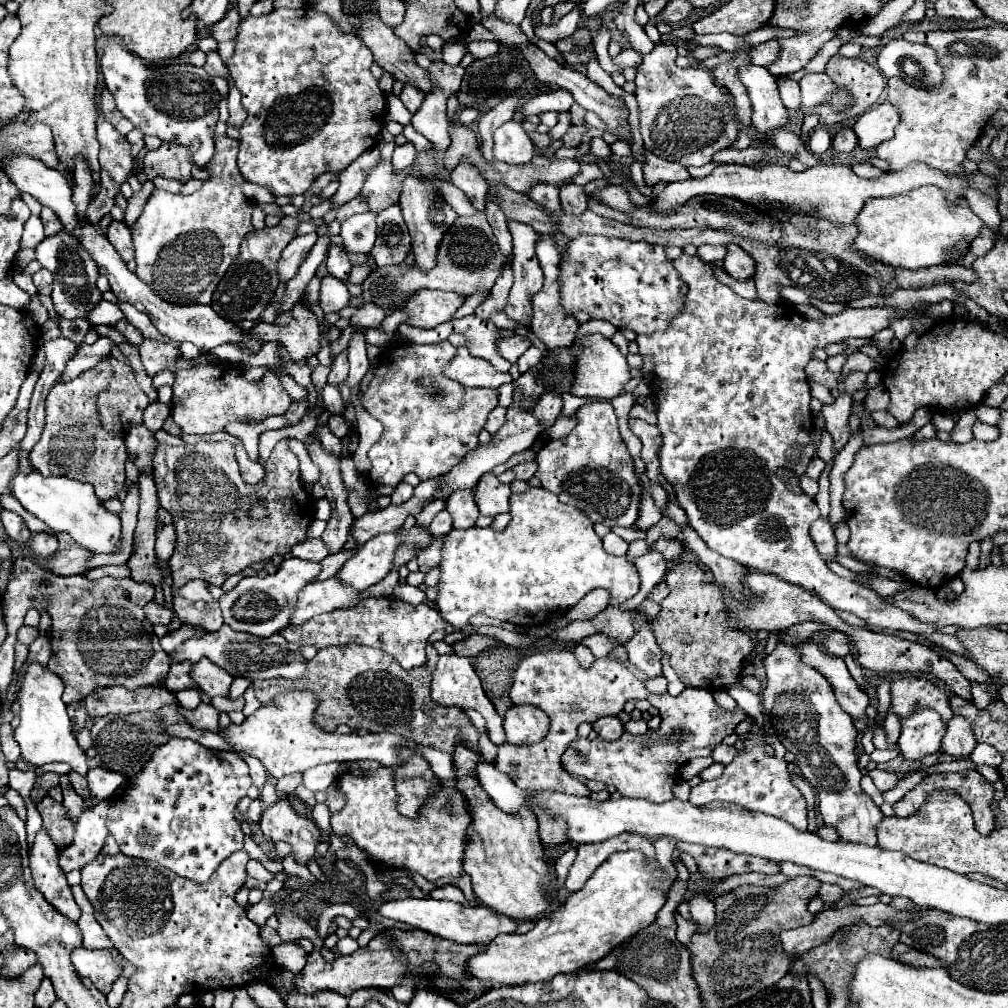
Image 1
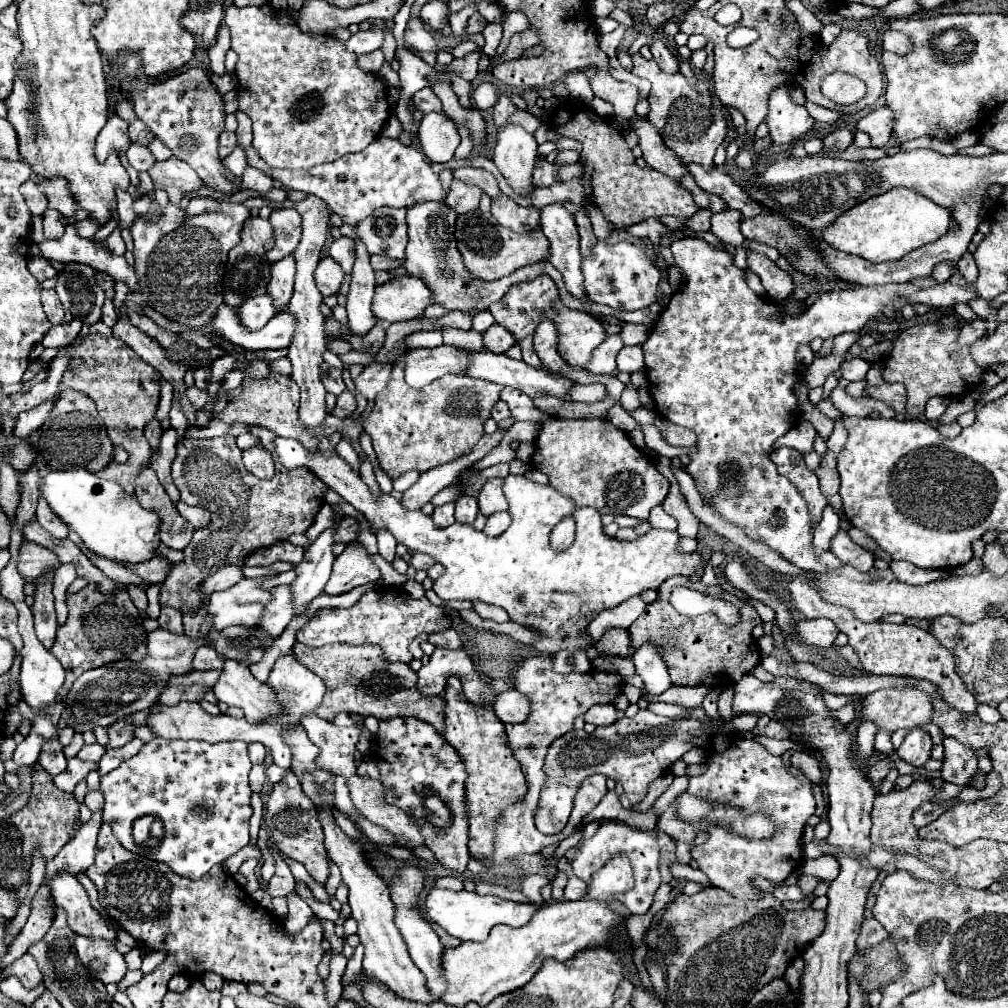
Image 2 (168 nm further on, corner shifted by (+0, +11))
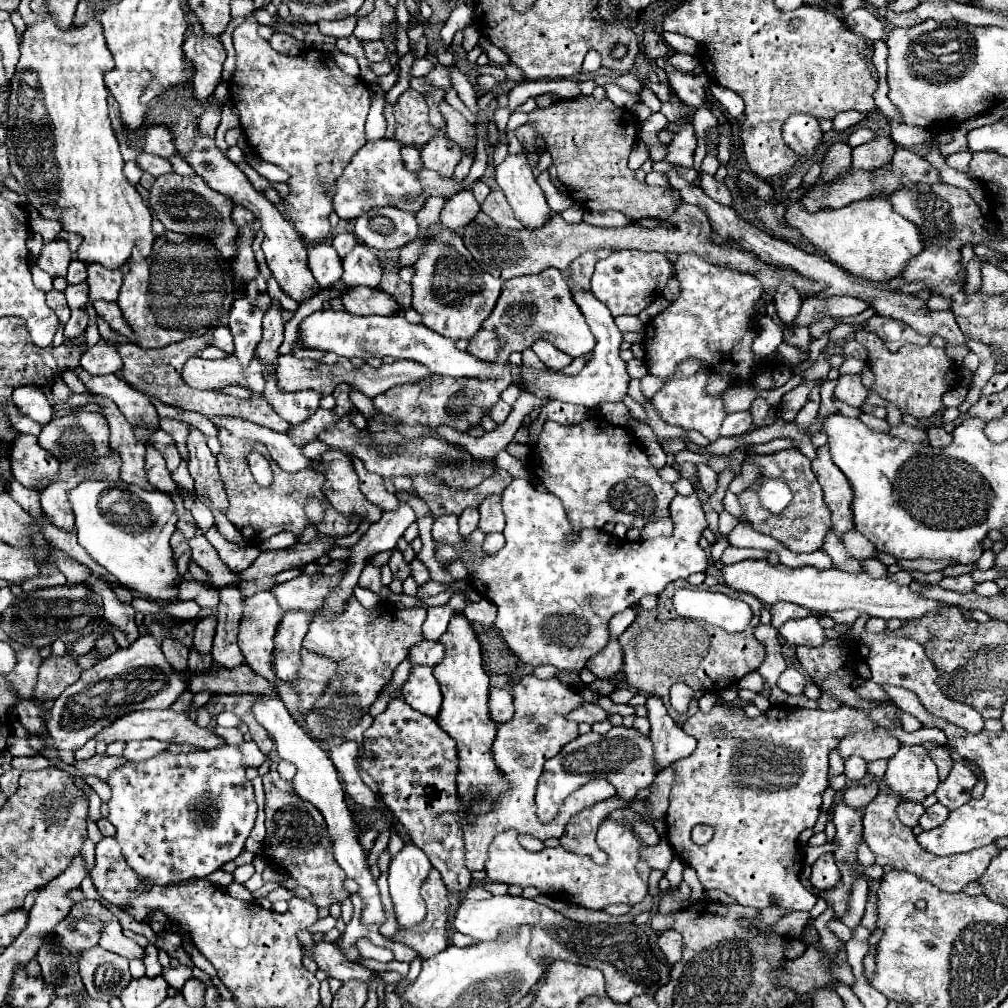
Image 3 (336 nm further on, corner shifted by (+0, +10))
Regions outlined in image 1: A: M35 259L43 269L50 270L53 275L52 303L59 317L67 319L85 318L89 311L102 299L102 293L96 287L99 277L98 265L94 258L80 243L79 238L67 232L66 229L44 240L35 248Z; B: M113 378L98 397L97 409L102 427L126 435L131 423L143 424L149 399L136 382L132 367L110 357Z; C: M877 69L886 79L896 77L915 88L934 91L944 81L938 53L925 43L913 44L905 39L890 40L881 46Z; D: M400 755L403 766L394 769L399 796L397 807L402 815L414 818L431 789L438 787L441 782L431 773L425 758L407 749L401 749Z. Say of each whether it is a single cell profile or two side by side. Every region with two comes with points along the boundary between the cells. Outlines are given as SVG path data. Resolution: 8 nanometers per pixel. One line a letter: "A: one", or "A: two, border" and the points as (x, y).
A: one
B: one
C: one
D: one

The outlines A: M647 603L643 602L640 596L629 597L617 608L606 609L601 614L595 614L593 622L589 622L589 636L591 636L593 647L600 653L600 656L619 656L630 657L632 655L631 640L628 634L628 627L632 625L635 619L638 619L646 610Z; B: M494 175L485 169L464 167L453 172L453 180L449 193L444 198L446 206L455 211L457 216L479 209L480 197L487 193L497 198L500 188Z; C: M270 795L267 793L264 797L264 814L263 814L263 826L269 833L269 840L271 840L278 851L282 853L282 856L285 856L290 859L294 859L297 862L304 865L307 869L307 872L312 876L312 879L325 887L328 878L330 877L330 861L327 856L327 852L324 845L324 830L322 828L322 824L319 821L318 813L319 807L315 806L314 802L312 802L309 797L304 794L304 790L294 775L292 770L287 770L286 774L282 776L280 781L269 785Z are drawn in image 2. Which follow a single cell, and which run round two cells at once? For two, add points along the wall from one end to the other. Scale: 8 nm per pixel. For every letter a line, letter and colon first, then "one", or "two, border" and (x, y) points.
A: two, border (626, 629), (611, 627), (593, 644)
B: two, border (453, 179), (457, 178), (477, 186), (483, 192)
C: one

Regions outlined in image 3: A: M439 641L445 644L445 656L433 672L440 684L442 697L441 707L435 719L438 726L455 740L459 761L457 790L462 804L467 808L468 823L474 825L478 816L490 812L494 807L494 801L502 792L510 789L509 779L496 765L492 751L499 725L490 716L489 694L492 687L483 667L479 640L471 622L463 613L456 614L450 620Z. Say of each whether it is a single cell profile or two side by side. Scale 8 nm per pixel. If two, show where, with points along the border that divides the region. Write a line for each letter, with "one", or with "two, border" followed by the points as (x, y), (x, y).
A: one

